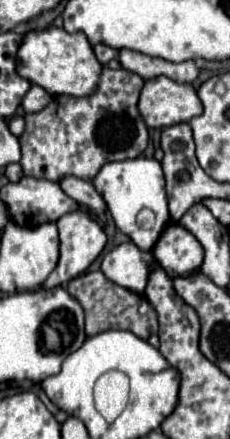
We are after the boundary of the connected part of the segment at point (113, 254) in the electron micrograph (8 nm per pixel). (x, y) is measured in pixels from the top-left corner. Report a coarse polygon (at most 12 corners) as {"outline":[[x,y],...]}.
{"outline":[[126,241],[104,255],[102,273],[142,293],[152,251]]}

